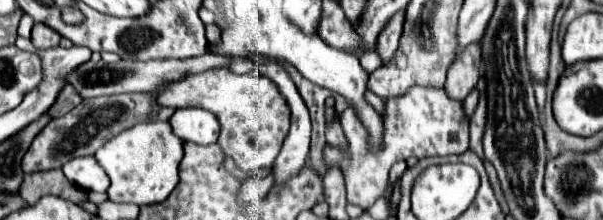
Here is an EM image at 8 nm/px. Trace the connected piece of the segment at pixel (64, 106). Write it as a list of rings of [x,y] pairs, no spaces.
[[[65,85],[63,91],[59,93],[57,101],[53,103],[53,107],[51,107],[47,113],[49,113],[51,117],[61,117],[61,115],[69,113],[73,107],[77,107],[81,101],[83,101],[83,99],[81,99],[81,95],[75,91],[75,87],[73,87],[73,85]]]

